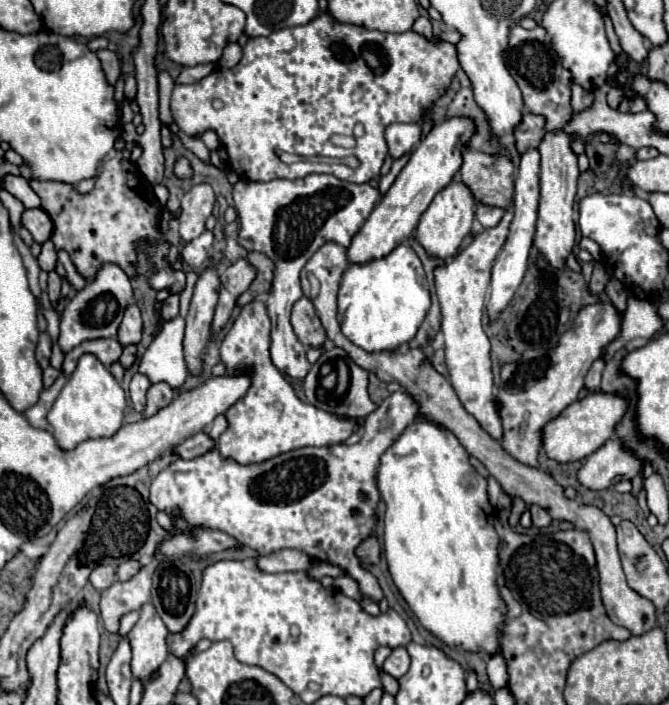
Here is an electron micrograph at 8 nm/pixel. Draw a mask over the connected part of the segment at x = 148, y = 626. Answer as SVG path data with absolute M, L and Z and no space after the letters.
M151 603L143 605L139 621L127 635L133 653L131 673L133 677L139 677L143 685L157 675L161 663L167 659L167 635L169 631L155 607Z

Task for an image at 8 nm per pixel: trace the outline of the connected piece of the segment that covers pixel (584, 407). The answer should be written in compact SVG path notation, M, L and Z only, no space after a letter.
M593 391L587 397L571 403L557 419L549 421L543 429L543 447L547 455L559 463L585 459L587 455L597 451L609 437L615 435L615 427L621 423L627 407L627 397L603 391Z

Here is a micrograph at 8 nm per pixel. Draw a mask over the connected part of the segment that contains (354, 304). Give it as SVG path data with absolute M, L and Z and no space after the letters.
M407 245L395 247L387 257L365 265L349 265L339 297L337 319L343 335L365 351L395 351L409 343L429 311L429 287L417 253Z

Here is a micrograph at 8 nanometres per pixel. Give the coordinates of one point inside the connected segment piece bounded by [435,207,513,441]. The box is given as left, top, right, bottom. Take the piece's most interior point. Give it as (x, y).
(462, 285)

